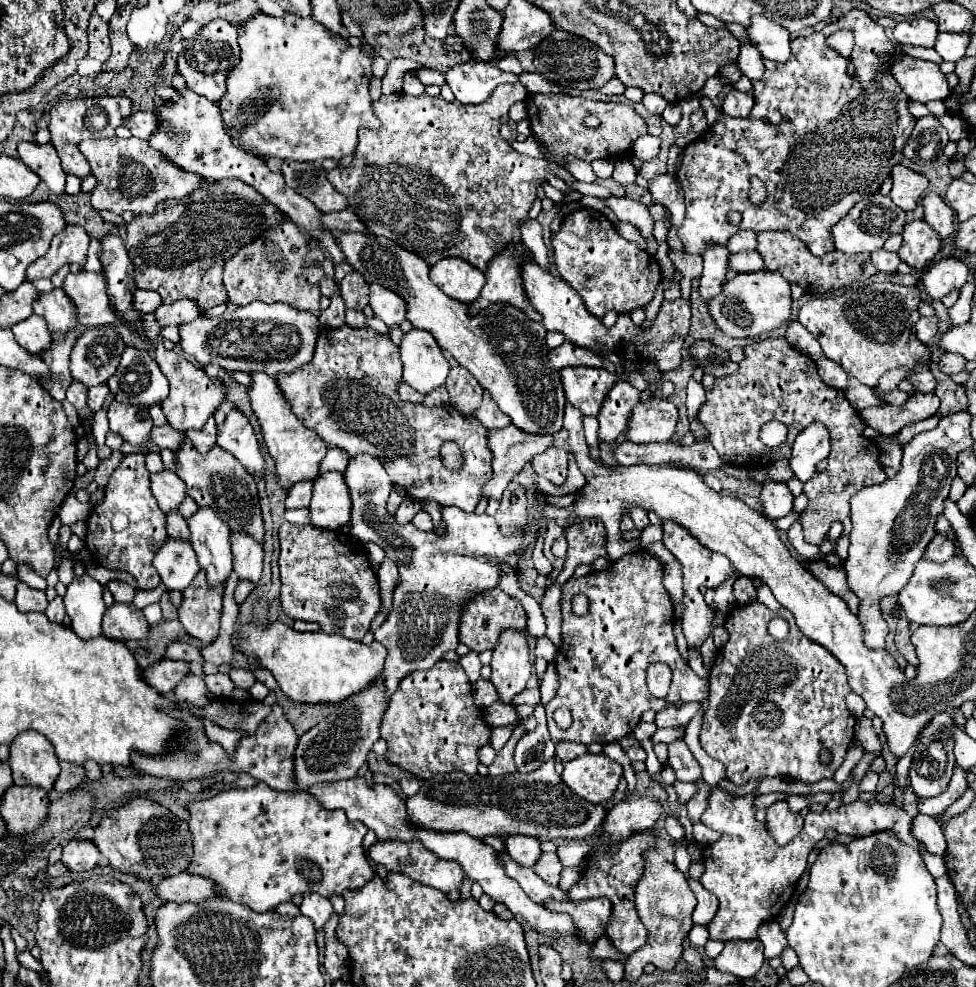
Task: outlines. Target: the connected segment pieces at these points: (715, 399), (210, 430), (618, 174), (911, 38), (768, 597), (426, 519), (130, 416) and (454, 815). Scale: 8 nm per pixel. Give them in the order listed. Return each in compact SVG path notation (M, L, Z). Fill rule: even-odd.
M767 337L747 345L745 351L747 359L739 363L739 371L725 379L717 379L715 387L707 391L707 401L701 405L699 421L709 431L709 441L723 463L745 469L761 467L775 459L789 459L795 437L809 423L823 423L827 427L831 436L828 467L804 483L803 492L809 499L809 505L799 517L805 541L821 545L821 541L827 539L831 523L849 517L849 499L863 487L877 485L887 479L879 463L879 445L875 439L867 439L863 435L867 425L847 401L845 393L827 387L819 379L813 359L795 351L787 339ZM771 419L781 421L789 429L787 441L779 447L767 447L759 439L759 429Z
M213 417L205 423L203 429L199 429L199 431L187 431L185 435L191 439L191 443L195 445L195 449L197 449L199 453L205 455L205 453L211 451L211 447L215 445L217 429L215 429L215 421L213 421Z
M616 161L612 177L622 185L636 183L636 170L628 161Z
M923 17L897 23L893 31L899 43L907 43L913 47L933 47L937 33L939 33L937 23L933 23L931 19L923 19Z
M761 583L761 585L757 587L757 601L761 601L763 605L767 605L771 611L777 611L777 609L779 609L777 599L771 595L771 589L769 589L765 583Z
M419 511L415 517L413 517L413 521L411 521L417 529L421 529L421 531L431 531L433 529L433 523L431 523L431 515L427 513L427 511Z
M113 401L109 405L107 417L109 417L109 429L121 435L127 443L145 445L149 451L159 451L159 447L151 441L149 435L153 429L153 419L147 407Z
M555 759L545 761L537 771L501 777L467 775L451 771L423 781L419 793L407 799L407 813L413 823L433 831L465 831L471 837L529 835L545 839L587 839L603 823L607 809L577 797L555 773Z

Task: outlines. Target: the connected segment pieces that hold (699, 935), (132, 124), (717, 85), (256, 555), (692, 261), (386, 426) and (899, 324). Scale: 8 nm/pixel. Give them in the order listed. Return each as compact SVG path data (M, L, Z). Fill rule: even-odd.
M693 925L693 931L689 933L689 941L691 941L691 945L695 945L695 947L705 947L705 943L709 941L709 931L707 931L707 927L703 927L703 925Z
M135 111L127 119L125 127L129 127L135 137L149 139L155 133L155 129L159 129L159 115L153 111Z
M711 77L705 82L704 86L701 88L699 93L703 97L706 97L712 100L717 107L721 108L722 100L719 100L718 95L720 94L722 89L727 85L730 85L730 84L722 80L720 81L715 77Z
M231 535L231 549L237 577L257 585L263 573L263 547L249 535Z
M669 248L669 257L673 261L673 265L677 268L681 275L680 281L682 298L688 299L691 294L691 283L695 278L700 277L703 270L703 259L701 255L689 255L686 253L676 257L676 251Z
M343 325L341 329L325 327L317 339L315 355L311 363L303 365L299 371L291 375L279 375L277 385L287 399L291 411L305 423L309 429L317 431L317 435L331 447L345 449L347 455L369 453L375 455L391 481L405 489L407 497L413 501L433 499L439 505L455 505L467 513L471 513L479 499L481 487L491 479L491 449L487 447L487 429L475 419L461 415L453 405L427 409L423 405L401 401L397 395L397 383L401 377L401 359L399 349L391 343L389 335L379 335L371 327L353 329ZM445 441L453 441L459 445L463 453L463 463L457 471L443 467L443 459L439 455L439 447Z
M869 281L835 297L807 301L799 311L799 323L819 341L831 361L839 363L849 377L855 377L863 385L875 387L885 371L905 367L911 371L907 381L915 391L935 393L939 381L929 369L929 349L915 339L913 329L921 317L919 303L921 297L915 285L905 287L891 281Z

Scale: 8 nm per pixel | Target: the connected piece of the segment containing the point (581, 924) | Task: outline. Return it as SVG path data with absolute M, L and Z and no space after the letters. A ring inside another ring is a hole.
M605 897L573 901L573 903L549 901L545 907L551 911L557 911L557 913L571 915L571 919L577 927L579 939L589 941L589 943L593 943L595 939L599 939L605 933L607 921L611 917L611 901Z

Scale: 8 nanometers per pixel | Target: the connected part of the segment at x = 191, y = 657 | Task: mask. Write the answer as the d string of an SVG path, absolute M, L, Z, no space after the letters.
M177 641L177 643L171 643L171 647L167 647L165 651L165 657L167 659L181 659L181 661L187 661L187 663L205 663L199 647L195 647L193 643L183 643L183 641Z

